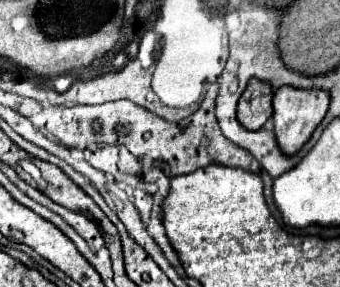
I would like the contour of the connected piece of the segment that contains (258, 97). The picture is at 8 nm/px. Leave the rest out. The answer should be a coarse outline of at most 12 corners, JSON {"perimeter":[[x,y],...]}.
{"perimeter":[[250,79],[238,121],[256,131],[272,117],[272,87]]}

